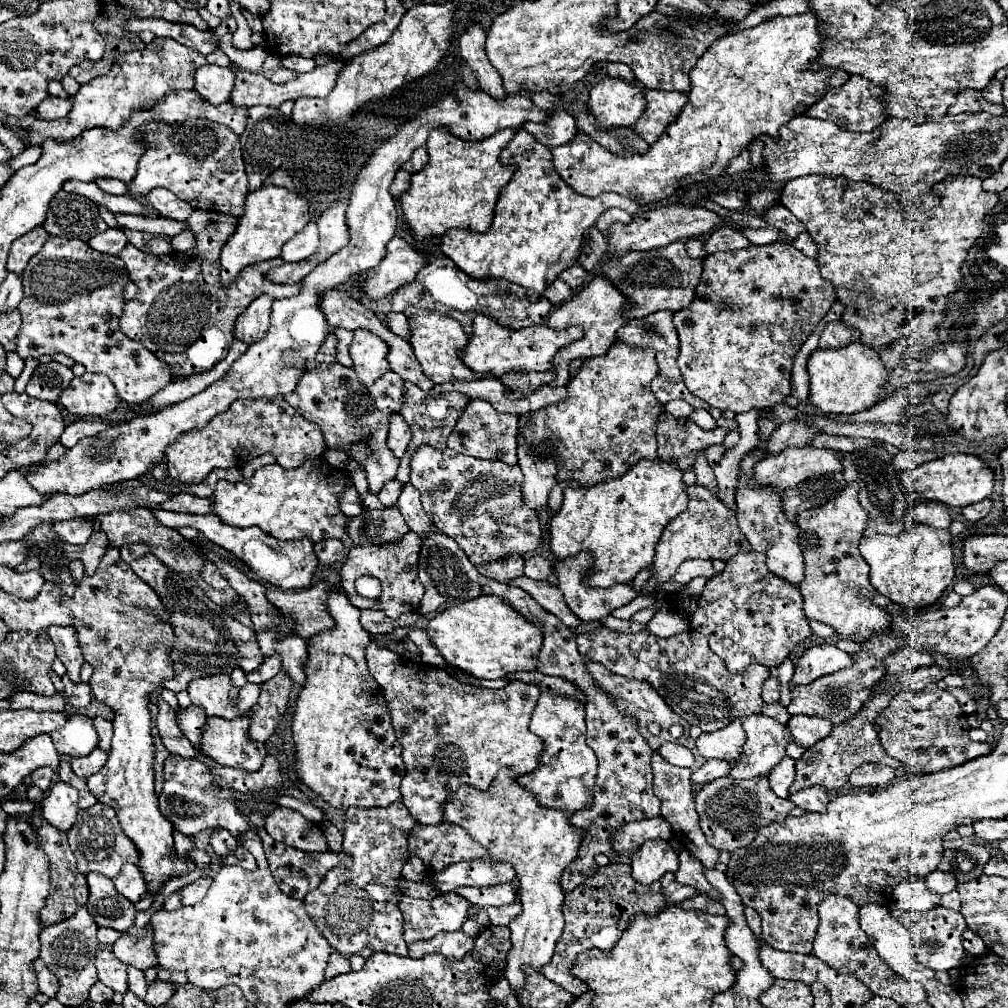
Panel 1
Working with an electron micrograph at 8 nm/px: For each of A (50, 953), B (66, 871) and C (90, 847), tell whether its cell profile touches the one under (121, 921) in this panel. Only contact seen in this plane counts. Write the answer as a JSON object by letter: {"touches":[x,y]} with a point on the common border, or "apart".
{"A":{"touches":[91,915]},"B":{"touches":[88,890]},"C":{"touches":[101,874]}}

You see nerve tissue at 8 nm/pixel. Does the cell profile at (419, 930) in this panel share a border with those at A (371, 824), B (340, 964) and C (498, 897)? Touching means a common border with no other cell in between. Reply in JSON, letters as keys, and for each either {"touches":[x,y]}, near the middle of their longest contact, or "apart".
{"A":{"touches":[402,919]},"B":"apart","C":{"touches":[464,897]}}

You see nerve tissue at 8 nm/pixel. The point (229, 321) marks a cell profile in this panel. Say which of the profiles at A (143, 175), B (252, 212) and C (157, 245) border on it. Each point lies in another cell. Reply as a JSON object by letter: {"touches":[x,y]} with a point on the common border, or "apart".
{"A":{"touches":[217,212]},"B":{"touches":[245,267]},"C":{"touches":[157,254]}}

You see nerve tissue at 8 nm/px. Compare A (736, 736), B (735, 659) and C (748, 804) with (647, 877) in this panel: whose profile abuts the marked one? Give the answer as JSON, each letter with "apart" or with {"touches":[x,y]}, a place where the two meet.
{"A":"apart","B":"apart","C":"apart"}

